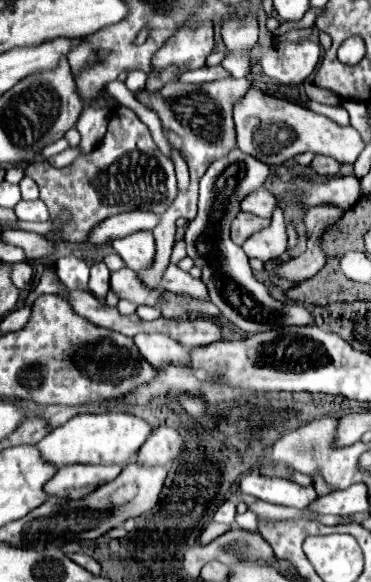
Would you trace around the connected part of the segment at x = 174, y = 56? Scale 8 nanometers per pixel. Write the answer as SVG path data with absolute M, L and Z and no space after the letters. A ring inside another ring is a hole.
M202 22L196 32L180 28L170 42L152 56L152 70L160 72L168 66L178 68L178 76L204 66L206 56L214 48L212 22Z

